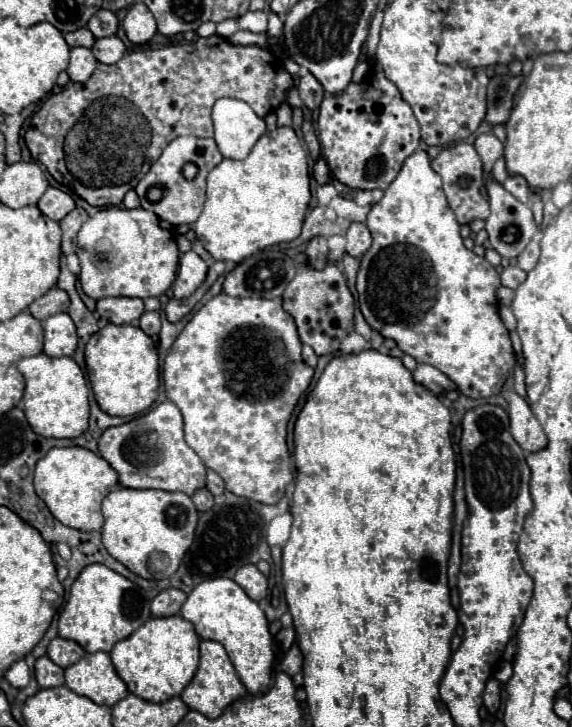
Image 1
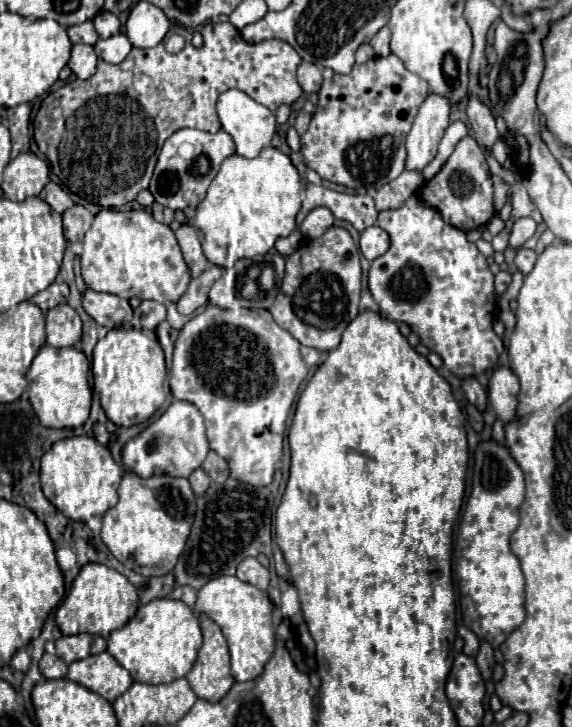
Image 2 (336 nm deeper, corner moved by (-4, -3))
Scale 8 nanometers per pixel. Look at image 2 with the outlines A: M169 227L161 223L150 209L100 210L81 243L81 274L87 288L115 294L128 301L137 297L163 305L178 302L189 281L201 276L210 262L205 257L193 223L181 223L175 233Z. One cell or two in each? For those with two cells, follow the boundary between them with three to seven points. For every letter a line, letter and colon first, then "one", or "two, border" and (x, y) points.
A: two, border (174, 233), (182, 258), (192, 278)

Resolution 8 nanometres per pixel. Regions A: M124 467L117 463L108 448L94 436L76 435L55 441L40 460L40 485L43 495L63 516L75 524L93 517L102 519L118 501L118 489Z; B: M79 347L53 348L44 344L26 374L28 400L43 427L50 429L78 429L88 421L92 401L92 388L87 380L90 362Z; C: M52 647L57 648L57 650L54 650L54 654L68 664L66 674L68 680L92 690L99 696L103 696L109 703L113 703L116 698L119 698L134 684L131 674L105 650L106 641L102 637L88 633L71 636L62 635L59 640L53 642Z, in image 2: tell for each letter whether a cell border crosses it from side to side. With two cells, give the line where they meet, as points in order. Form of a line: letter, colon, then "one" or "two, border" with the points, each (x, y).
A: one
B: one
C: two, border (104, 650), (72, 661), (68, 665)

